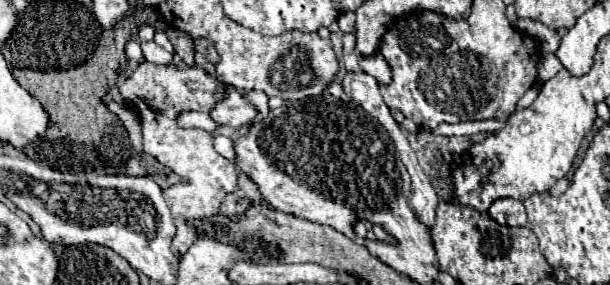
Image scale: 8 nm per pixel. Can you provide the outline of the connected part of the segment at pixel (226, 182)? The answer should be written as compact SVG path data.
M147 61L133 71L133 77L127 77L119 85L123 101L133 105L141 115L141 127L143 127L141 151L153 155L161 165L169 167L173 173L177 173L185 180L184 183L163 190L163 196L173 213L173 221L177 227L171 245L175 255L183 255L197 241L197 229L189 221L209 219L217 215L219 213L217 203L221 205L223 197L235 189L237 181L235 165L213 149L213 137L203 129L179 129L175 125L177 117L185 111L209 113L209 109L213 109L213 105L217 103L215 93L219 89L225 89L225 85L197 65L177 69L175 65L153 65Z

